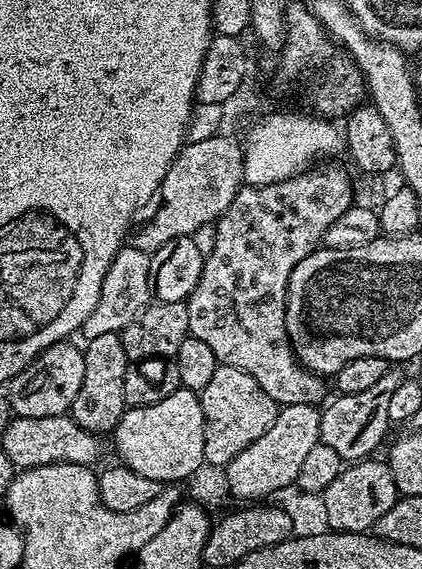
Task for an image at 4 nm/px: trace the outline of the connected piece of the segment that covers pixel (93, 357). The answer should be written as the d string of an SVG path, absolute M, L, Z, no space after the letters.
M114 332L99 334L98 337L87 340L83 352L86 373L82 373L82 389L78 389L78 397L74 397L70 414L82 429L104 437L107 431L108 434L115 432L118 421L126 410L124 384L130 379L130 360L122 349L119 334Z

